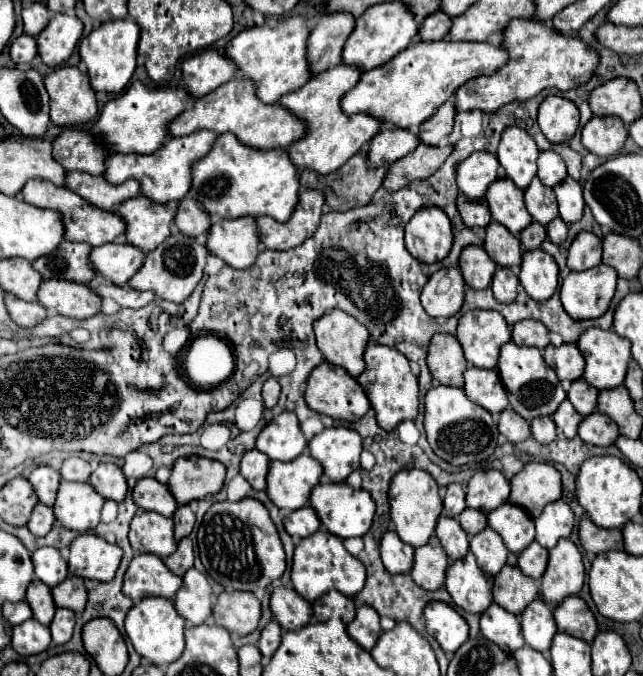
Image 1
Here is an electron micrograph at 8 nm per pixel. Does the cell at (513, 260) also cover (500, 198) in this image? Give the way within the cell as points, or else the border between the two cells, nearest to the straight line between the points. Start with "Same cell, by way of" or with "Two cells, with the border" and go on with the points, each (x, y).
Two cells, with the border (493, 219), (496, 222), (502, 224), (502, 226), (508, 228), (508, 230), (510, 230), (510, 232), (512, 232), (514, 236), (519, 237)

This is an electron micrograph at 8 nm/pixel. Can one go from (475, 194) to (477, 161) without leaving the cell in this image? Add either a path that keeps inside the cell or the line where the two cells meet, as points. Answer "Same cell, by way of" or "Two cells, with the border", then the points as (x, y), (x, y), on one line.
Same cell, by way of (465, 182)

